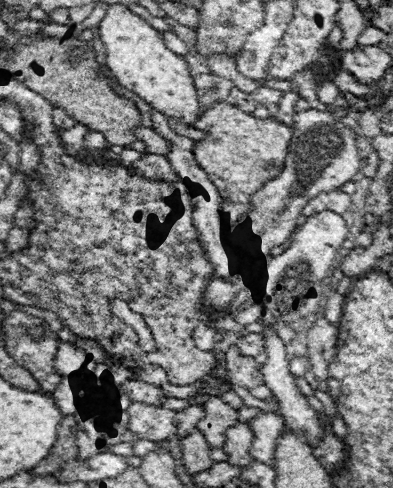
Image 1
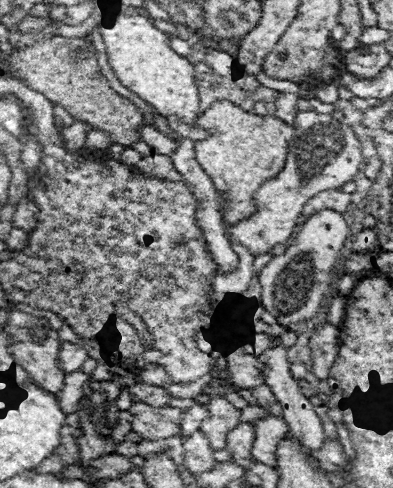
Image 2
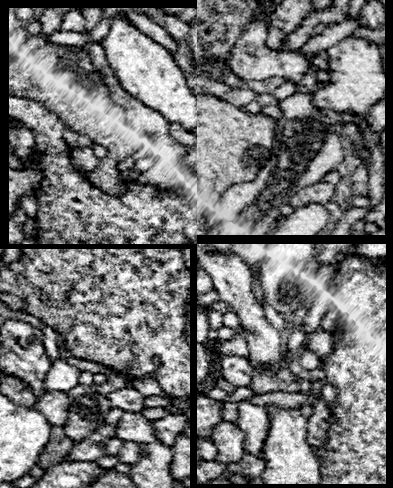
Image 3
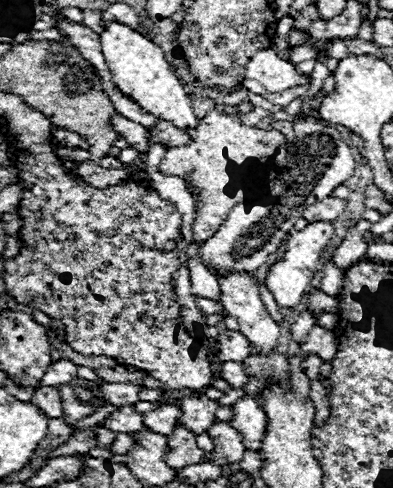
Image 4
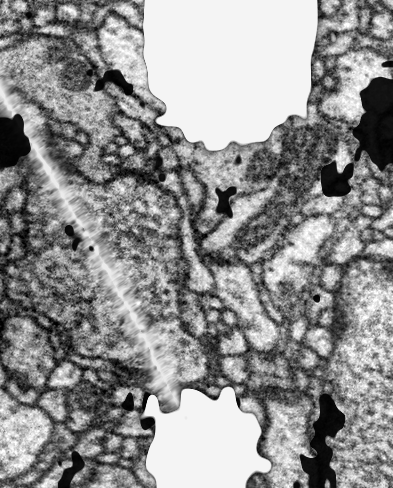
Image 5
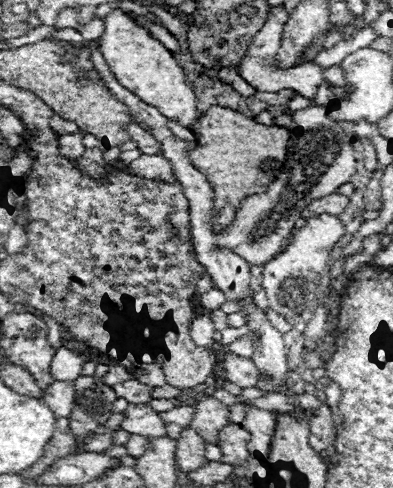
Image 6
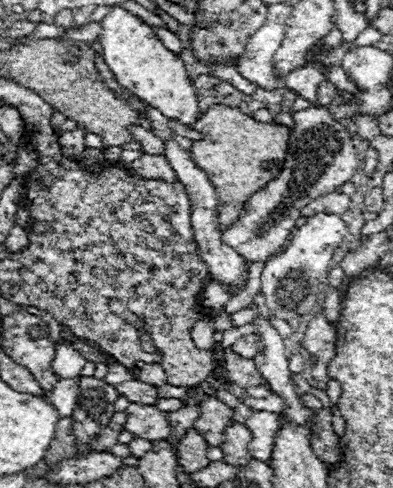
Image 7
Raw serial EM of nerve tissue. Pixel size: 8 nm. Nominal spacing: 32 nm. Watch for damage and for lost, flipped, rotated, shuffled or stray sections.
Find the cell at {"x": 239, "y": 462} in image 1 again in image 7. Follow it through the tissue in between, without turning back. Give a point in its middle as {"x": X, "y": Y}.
{"x": 237, "y": 439}

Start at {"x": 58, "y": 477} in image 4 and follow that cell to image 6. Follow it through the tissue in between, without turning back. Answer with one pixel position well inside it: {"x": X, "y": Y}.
{"x": 70, "y": 471}

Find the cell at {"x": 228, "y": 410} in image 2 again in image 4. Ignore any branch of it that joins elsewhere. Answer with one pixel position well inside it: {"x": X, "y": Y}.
{"x": 196, "y": 414}

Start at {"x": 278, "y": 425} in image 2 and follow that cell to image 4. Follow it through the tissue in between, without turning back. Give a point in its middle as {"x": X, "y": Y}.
{"x": 247, "y": 416}

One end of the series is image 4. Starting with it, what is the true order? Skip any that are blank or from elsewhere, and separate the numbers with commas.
4, 5, 3, 6, 7, 1, 2

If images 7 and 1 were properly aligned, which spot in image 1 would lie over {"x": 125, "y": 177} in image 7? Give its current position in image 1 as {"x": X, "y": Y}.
{"x": 125, "y": 177}

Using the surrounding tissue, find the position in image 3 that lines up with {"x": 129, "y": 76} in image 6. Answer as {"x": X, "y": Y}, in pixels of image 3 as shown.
{"x": 133, "y": 80}

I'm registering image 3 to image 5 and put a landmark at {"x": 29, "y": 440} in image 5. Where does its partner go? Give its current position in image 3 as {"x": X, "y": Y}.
{"x": 24, "y": 444}

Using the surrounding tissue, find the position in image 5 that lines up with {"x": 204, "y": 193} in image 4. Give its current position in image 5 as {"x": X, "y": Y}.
{"x": 201, "y": 189}

